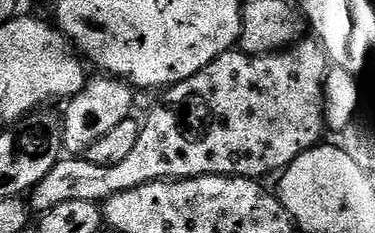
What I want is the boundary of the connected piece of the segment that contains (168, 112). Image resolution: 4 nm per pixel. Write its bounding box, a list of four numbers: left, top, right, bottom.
[30,46,326,213]

